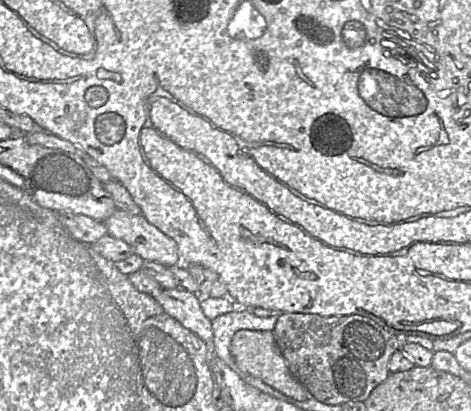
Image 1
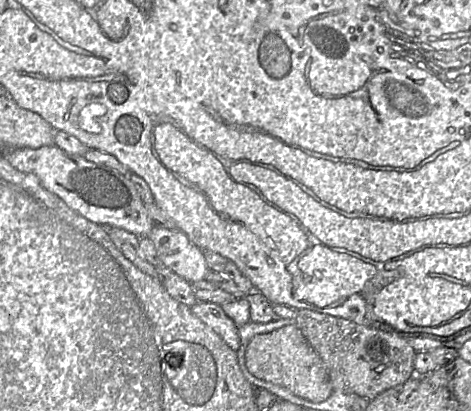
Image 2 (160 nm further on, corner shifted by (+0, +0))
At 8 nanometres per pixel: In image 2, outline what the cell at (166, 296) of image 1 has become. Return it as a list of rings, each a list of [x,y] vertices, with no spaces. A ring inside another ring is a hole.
[[[197,302],[191,311],[211,327],[233,350],[240,348],[239,327],[227,316],[220,304]]]

